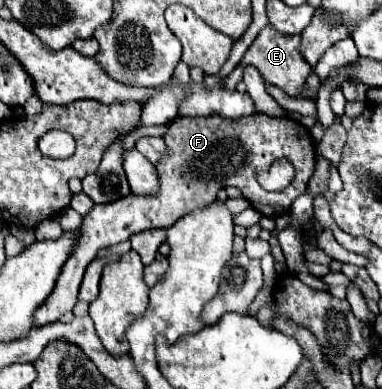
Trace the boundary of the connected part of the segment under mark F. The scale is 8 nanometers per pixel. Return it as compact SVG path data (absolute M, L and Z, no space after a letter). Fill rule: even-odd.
M252 114L240 120L226 120L220 116L208 118L174 118L168 124L166 134L162 136L166 142L166 154L156 164L156 172L160 178L160 190L152 196L130 194L112 204L96 204L82 220L78 242L74 252L62 266L62 272L56 280L56 286L44 306L36 310L34 322L38 326L56 322L64 312L72 310L78 302L78 290L84 276L86 266L96 258L96 254L104 248L120 244L128 240L132 234L152 230L152 228L170 228L184 214L210 206L216 200L218 190L228 186L236 186L246 200L256 208L262 216L276 218L290 210L292 202L306 192L308 180L314 172L314 138L306 126L292 118L272 118L266 114ZM276 158L288 158L296 170L292 184L280 192L268 192L258 182L254 172L266 170Z

